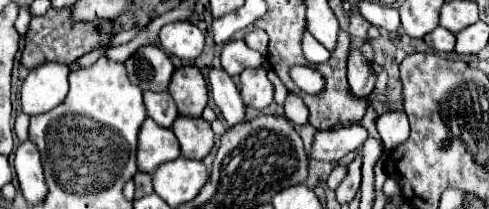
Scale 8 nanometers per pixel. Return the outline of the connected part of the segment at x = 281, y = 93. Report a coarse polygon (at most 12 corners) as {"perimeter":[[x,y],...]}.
{"perimeter":[[269,70],[269,80],[275,86],[275,102],[283,106],[287,98],[285,84]]}

